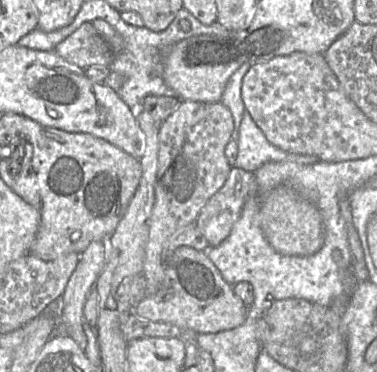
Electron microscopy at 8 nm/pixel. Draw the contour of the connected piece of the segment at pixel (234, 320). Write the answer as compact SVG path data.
M180 246L163 262L163 279L158 290L146 295L131 313L141 319L167 322L198 334L208 334L241 326L247 318L247 307L205 251Z

